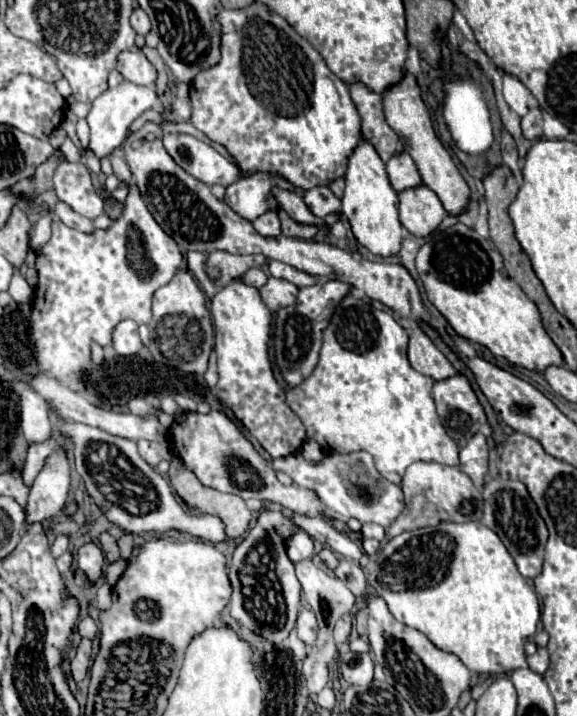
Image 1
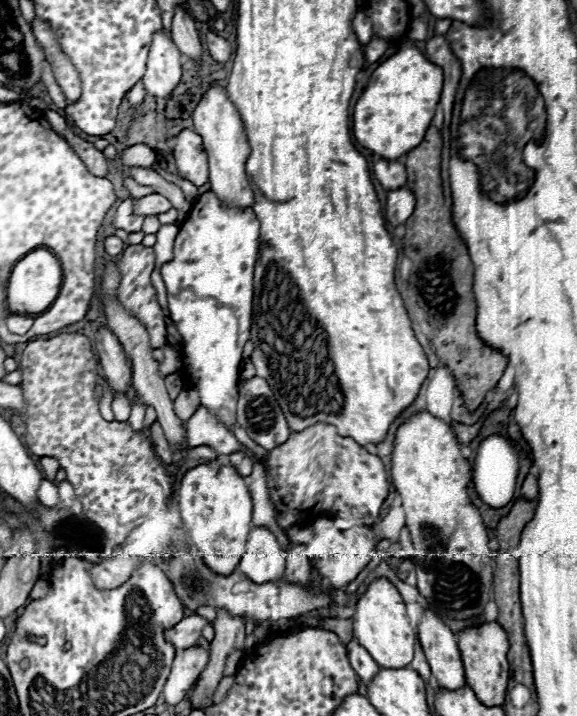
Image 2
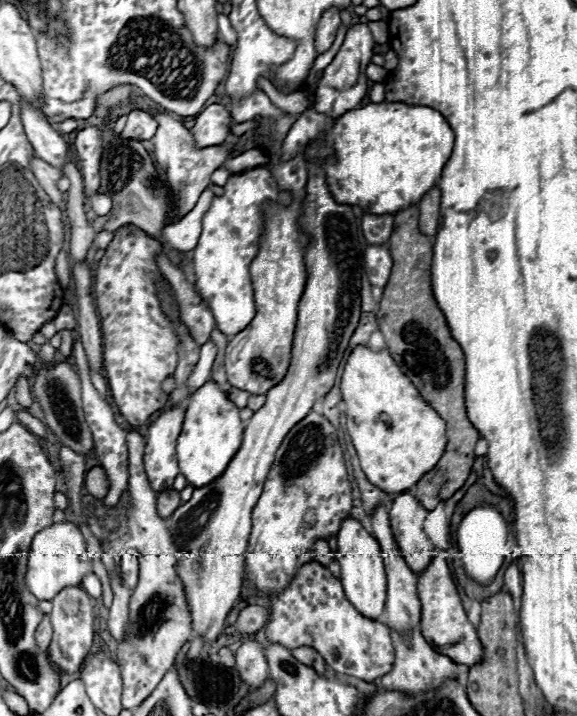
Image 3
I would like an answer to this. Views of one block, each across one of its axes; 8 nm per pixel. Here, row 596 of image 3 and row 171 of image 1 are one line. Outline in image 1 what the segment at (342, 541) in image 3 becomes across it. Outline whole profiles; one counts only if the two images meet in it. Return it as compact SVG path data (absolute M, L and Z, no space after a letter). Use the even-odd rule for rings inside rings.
M362 142L354 150L344 178L346 178L346 190L342 198L342 214L344 218L348 218L356 240L376 256L388 258L398 254L404 236L402 224L398 220L398 194L390 186L386 166L372 148L372 144Z

